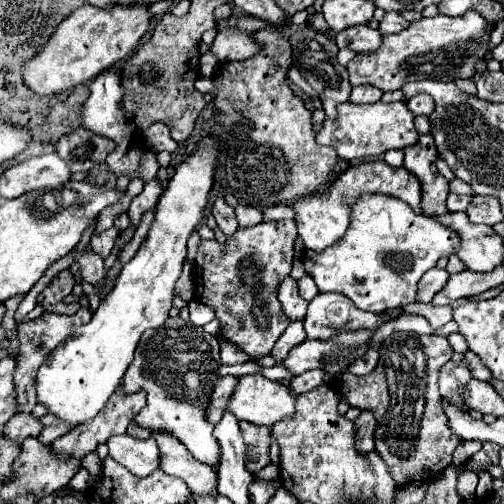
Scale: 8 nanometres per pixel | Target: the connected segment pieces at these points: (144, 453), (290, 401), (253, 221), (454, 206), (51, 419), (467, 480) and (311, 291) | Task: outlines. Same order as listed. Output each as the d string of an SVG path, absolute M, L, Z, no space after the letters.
M129 434L111 436L109 454L115 458L115 462L139 478L145 478L159 468L159 448L153 436L149 440L139 440Z
M249 374L239 378L227 410L233 412L237 420L273 426L283 418L295 416L295 400L297 396L287 384L267 380L261 374Z
M237 206L235 212L237 212L237 222L241 228L251 228L251 226L257 226L263 222L261 210L257 210L253 206Z
M451 194L451 196L447 198L447 208L449 208L449 212L453 212L453 210L465 210L465 208L469 206L469 202L471 202L471 196Z
M51 412L41 418L41 424L43 424L43 432L39 434L39 440L45 444L51 444L55 438L59 438L71 430L71 424L63 424L63 420L55 420L55 416L51 416Z
M461 472L459 480L457 480L457 492L465 500L469 500L469 498L473 498L475 488L477 488L477 474L475 472Z
M303 276L303 278L299 280L299 294L301 294L301 298L305 298L307 302L317 294L317 286L315 286L315 282L313 282L309 276Z

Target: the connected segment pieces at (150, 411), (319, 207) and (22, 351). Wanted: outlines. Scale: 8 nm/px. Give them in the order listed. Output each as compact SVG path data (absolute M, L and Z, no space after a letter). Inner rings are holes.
M179 316L169 318L163 328L145 332L135 350L131 368L127 368L127 376L123 378L123 386L131 386L127 392L147 392L147 404L135 416L135 422L151 432L171 432L187 446L193 458L217 466L221 460L221 448L213 436L213 424L207 420L207 404L211 404L213 384L219 378L215 370L219 370L219 366L221 356L217 336L207 334L201 326L195 326L189 320ZM167 358L171 358L171 368L167 366Z
M383 160L363 162L363 164L351 166L349 170L345 170L329 186L327 192L311 196L311 198L303 198L303 200L293 204L293 210L297 214L295 216L297 230L299 230L299 236L303 238L305 246L309 250L323 252L331 244L337 244L339 240L343 240L343 236L345 236L345 232L349 228L349 222L351 222L351 208L353 208L355 200L365 192L367 194L395 196L395 198L407 202L413 208L413 212L421 212L421 186L419 186L419 180L411 172L407 172L405 168L391 168Z
M83 306L79 308L73 316L65 316L65 314L51 314L51 312L43 312L43 316L23 322L17 328L17 336L19 336L19 356L17 356L17 370L15 370L15 384L17 384L17 404L19 404L19 412L31 412L37 404L35 400L35 376L39 372L39 368L43 366L43 360L47 360L47 356L63 342L67 340L67 336L71 336L79 326L87 324L87 320L91 320L91 308Z

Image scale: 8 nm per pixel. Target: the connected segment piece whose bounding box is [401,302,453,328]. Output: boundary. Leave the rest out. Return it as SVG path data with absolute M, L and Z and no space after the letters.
M413 302L401 308L403 314L421 314L423 318L429 320L433 328L441 328L451 320L453 308L451 306L433 306L433 304L423 304L423 302Z

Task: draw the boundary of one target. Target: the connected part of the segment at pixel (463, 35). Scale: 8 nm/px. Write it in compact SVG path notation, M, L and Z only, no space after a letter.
M465 12L459 18L451 16L435 16L421 18L411 22L399 34L383 36L383 44L379 50L371 54L357 54L347 70L353 86L371 84L381 90L397 90L405 82L413 80L447 80L455 82L457 78L471 78L475 74L477 62L485 60L491 52L489 48L491 24L479 12Z

